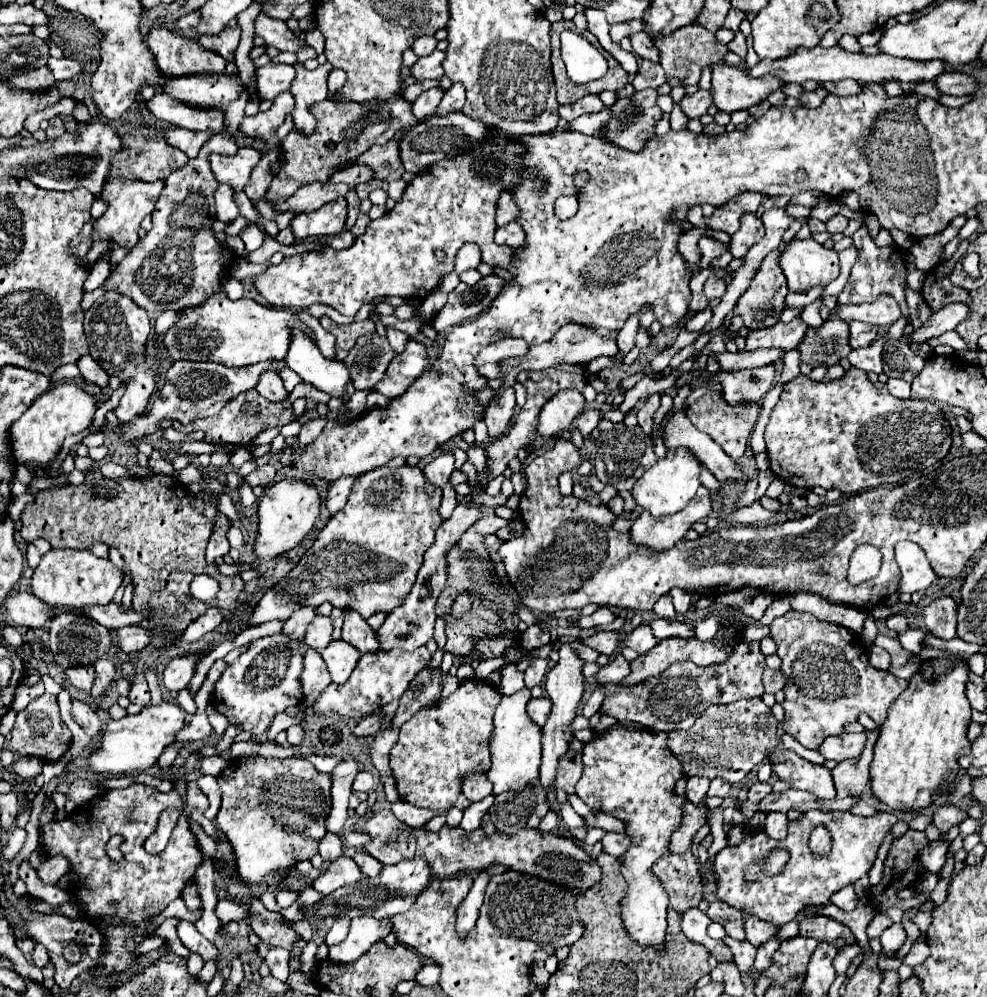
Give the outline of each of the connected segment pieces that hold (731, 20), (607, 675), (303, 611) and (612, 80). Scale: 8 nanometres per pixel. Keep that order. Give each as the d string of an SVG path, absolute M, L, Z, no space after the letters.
M730 9L730 11L728 11L728 15L726 15L726 21L724 21L724 27L736 33L736 31L740 29L740 23L742 23L742 19L744 19L744 17L746 17L746 15L744 15L742 11Z
M618 653L610 665L602 667L596 673L598 684L620 683L630 673L630 663Z
M300 607L292 619L288 619L288 623L284 623L284 633L290 635L292 639L302 639L306 635L306 627L308 623L318 615L318 609L316 607Z
M604 51L604 57L608 59L608 65L610 65L608 73L606 73L602 79L598 79L598 81L586 83L586 85L584 85L584 93L596 93L596 95L598 95L598 93L604 91L604 89L618 91L618 89L622 89L622 87L628 83L628 73L622 69L622 65L620 65L612 55L608 55L606 51Z

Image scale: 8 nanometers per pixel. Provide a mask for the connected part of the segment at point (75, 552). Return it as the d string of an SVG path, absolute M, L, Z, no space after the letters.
M50 549L40 565L34 569L30 579L32 593L50 605L62 607L82 607L82 605L108 605L122 585L122 571L114 567L108 559L96 557L92 551L84 549Z

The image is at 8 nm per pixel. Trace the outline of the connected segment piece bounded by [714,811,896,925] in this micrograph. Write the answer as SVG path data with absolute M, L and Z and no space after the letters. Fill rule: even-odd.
M808 811L800 821L788 825L788 837L784 841L774 841L766 837L764 831L748 833L746 841L738 847L724 847L714 859L714 871L718 875L718 899L742 909L746 915L756 915L774 925L784 925L796 917L796 913L806 905L824 905L830 895L840 887L846 887L860 877L864 877L874 865L876 851L884 839L884 833L896 823L894 813L878 813L874 817L856 817L848 811ZM816 823L824 823L834 839L832 853L828 857L814 857L808 849L808 835ZM786 849L790 859L786 867L774 877L762 877L760 881L746 881L744 869L750 863L762 865L762 861L774 851Z

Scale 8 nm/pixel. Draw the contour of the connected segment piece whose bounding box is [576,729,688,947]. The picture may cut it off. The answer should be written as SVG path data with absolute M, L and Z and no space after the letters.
M610 729L584 745L584 773L576 785L576 795L590 809L610 813L628 823L626 833L632 837L632 847L622 855L622 875L630 889L622 899L622 919L636 943L652 947L664 943L668 895L660 881L652 877L650 867L664 855L668 839L680 823L680 807L686 801L684 783L688 775L682 773L682 765L670 753L662 731Z

